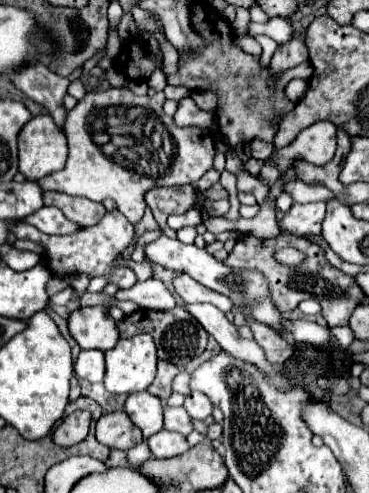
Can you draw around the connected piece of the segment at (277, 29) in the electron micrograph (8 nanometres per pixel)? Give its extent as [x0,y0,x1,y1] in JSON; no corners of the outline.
[250,17,294,45]

